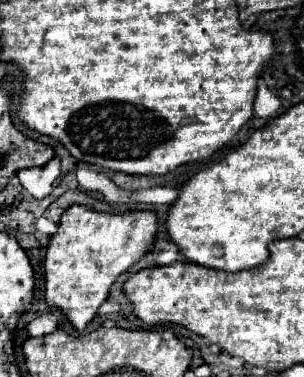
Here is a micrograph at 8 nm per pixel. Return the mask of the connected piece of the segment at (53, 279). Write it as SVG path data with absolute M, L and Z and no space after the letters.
M70 206L60 222L56 234L50 236L46 258L44 258L44 298L48 306L56 306L68 318L68 322L76 330L84 330L86 324L96 316L98 306L108 298L110 286L116 278L126 272L134 262L138 262L148 248L154 244L156 234L156 212L152 210L130 210L122 214L102 214L94 210L86 210L86 206Z

